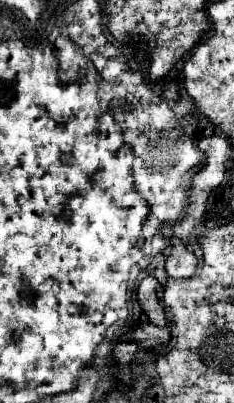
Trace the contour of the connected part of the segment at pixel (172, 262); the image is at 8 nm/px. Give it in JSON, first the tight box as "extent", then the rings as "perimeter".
{"extent":[166,237,197,277],"perimeter":[[[172,237],[172,253],[168,255],[166,259],[166,273],[168,277],[190,277],[197,268],[197,258],[194,257],[194,253],[190,253],[182,239],[178,237]]]}

